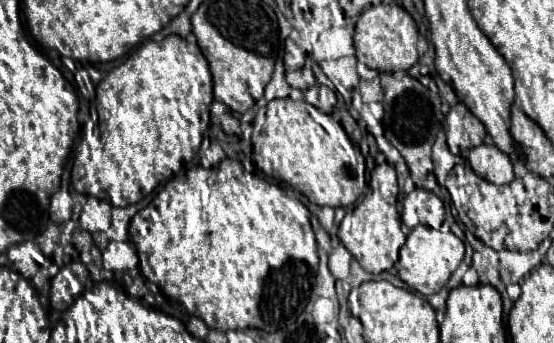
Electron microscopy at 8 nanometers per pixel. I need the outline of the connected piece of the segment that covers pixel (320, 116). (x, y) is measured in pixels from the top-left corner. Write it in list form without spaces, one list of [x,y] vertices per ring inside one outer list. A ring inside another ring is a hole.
[[[270,100],[260,108],[253,120],[252,149],[252,160],[266,177],[290,184],[312,204],[350,206],[367,186],[360,148],[346,136],[338,120],[304,100]]]

